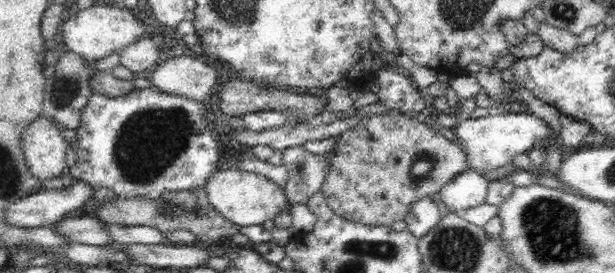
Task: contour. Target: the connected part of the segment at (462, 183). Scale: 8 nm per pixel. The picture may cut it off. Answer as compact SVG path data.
M464 170L461 175L454 177L439 192L442 203L450 212L456 213L459 209L472 209L486 204L489 182L485 177L474 170Z

